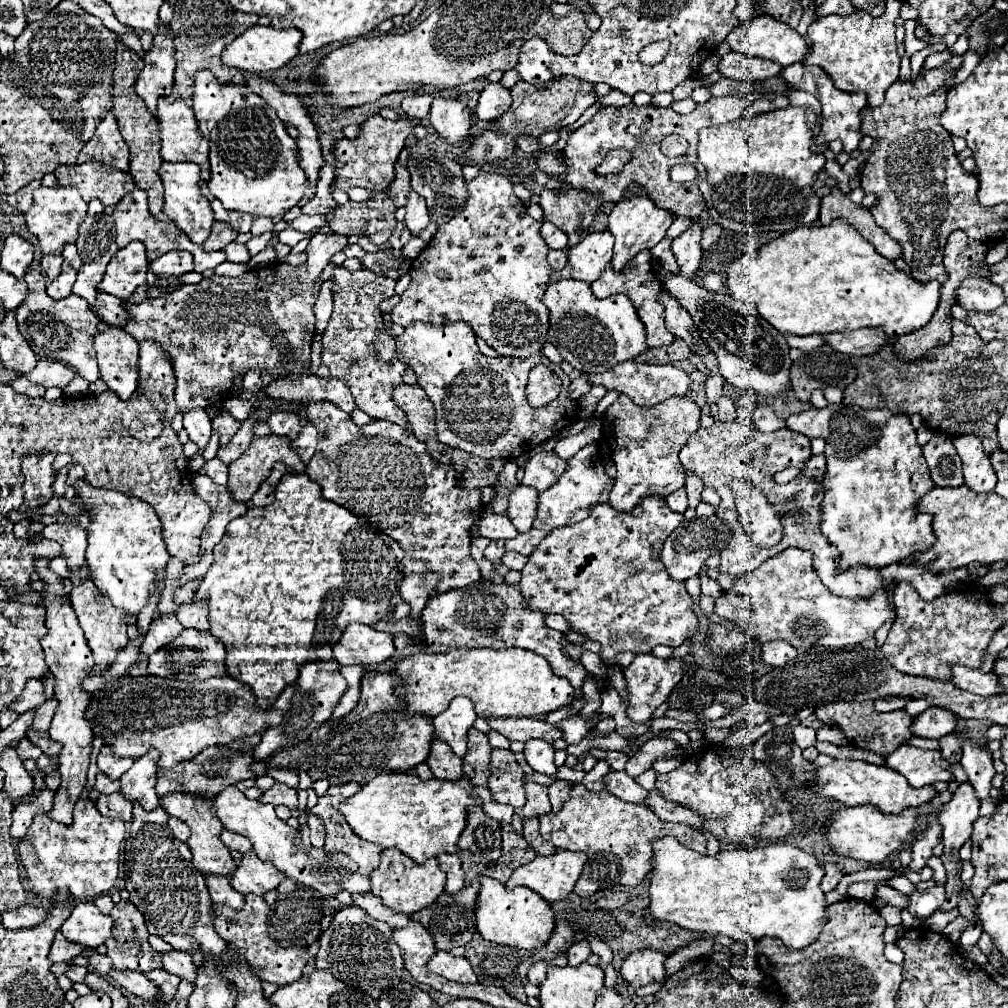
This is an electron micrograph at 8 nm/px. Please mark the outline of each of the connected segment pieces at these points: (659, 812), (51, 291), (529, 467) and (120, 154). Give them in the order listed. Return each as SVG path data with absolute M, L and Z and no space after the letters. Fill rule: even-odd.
M652 790L650 792L650 800L648 800L648 806L650 806L650 810L658 816L658 818L662 818L662 820L666 820L666 822L686 822L686 824L690 824L692 828L696 828L696 830L702 830L702 832L706 832L702 826L704 826L704 820L700 820L700 814L698 812L694 812L692 808L688 808L688 806L678 806L676 802L670 802L670 800L666 800L664 796L660 796L660 792L658 790Z
M76 270L60 272L60 276L48 284L48 296L50 298L56 298L56 300L70 296L72 294L74 280L76 280Z
M538 452L524 466L524 486L532 486L538 492L550 488L566 472L566 460L558 458L556 452Z
M106 112L106 116L98 122L94 136L78 154L80 164L90 158L102 160L104 164L110 164L118 170L128 170L128 146L118 132L112 112Z

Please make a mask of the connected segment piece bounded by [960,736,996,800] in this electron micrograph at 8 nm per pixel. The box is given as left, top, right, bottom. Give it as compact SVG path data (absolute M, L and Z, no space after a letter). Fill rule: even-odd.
M962 736L962 760L960 760L960 764L964 766L964 770L968 774L968 782L972 784L976 796L980 800L990 798L992 776L996 774L990 754L980 744L974 744L966 736Z

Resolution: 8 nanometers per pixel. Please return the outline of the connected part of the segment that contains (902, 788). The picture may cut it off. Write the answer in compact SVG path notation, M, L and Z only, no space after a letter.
M820 754L814 760L814 764L818 766L818 774L810 782L808 788L812 788L814 794L820 798L836 800L846 806L872 804L886 814L898 814L910 806L926 804L938 794L932 786L910 788L910 784L902 778L902 774L898 774L886 766L874 766L868 762L854 762L854 760L840 760L840 758L832 758L828 754Z

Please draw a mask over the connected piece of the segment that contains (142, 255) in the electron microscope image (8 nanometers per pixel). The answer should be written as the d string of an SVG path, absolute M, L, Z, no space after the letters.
M132 242L114 254L98 290L126 300L140 284L146 282L146 270L146 248L142 242Z

